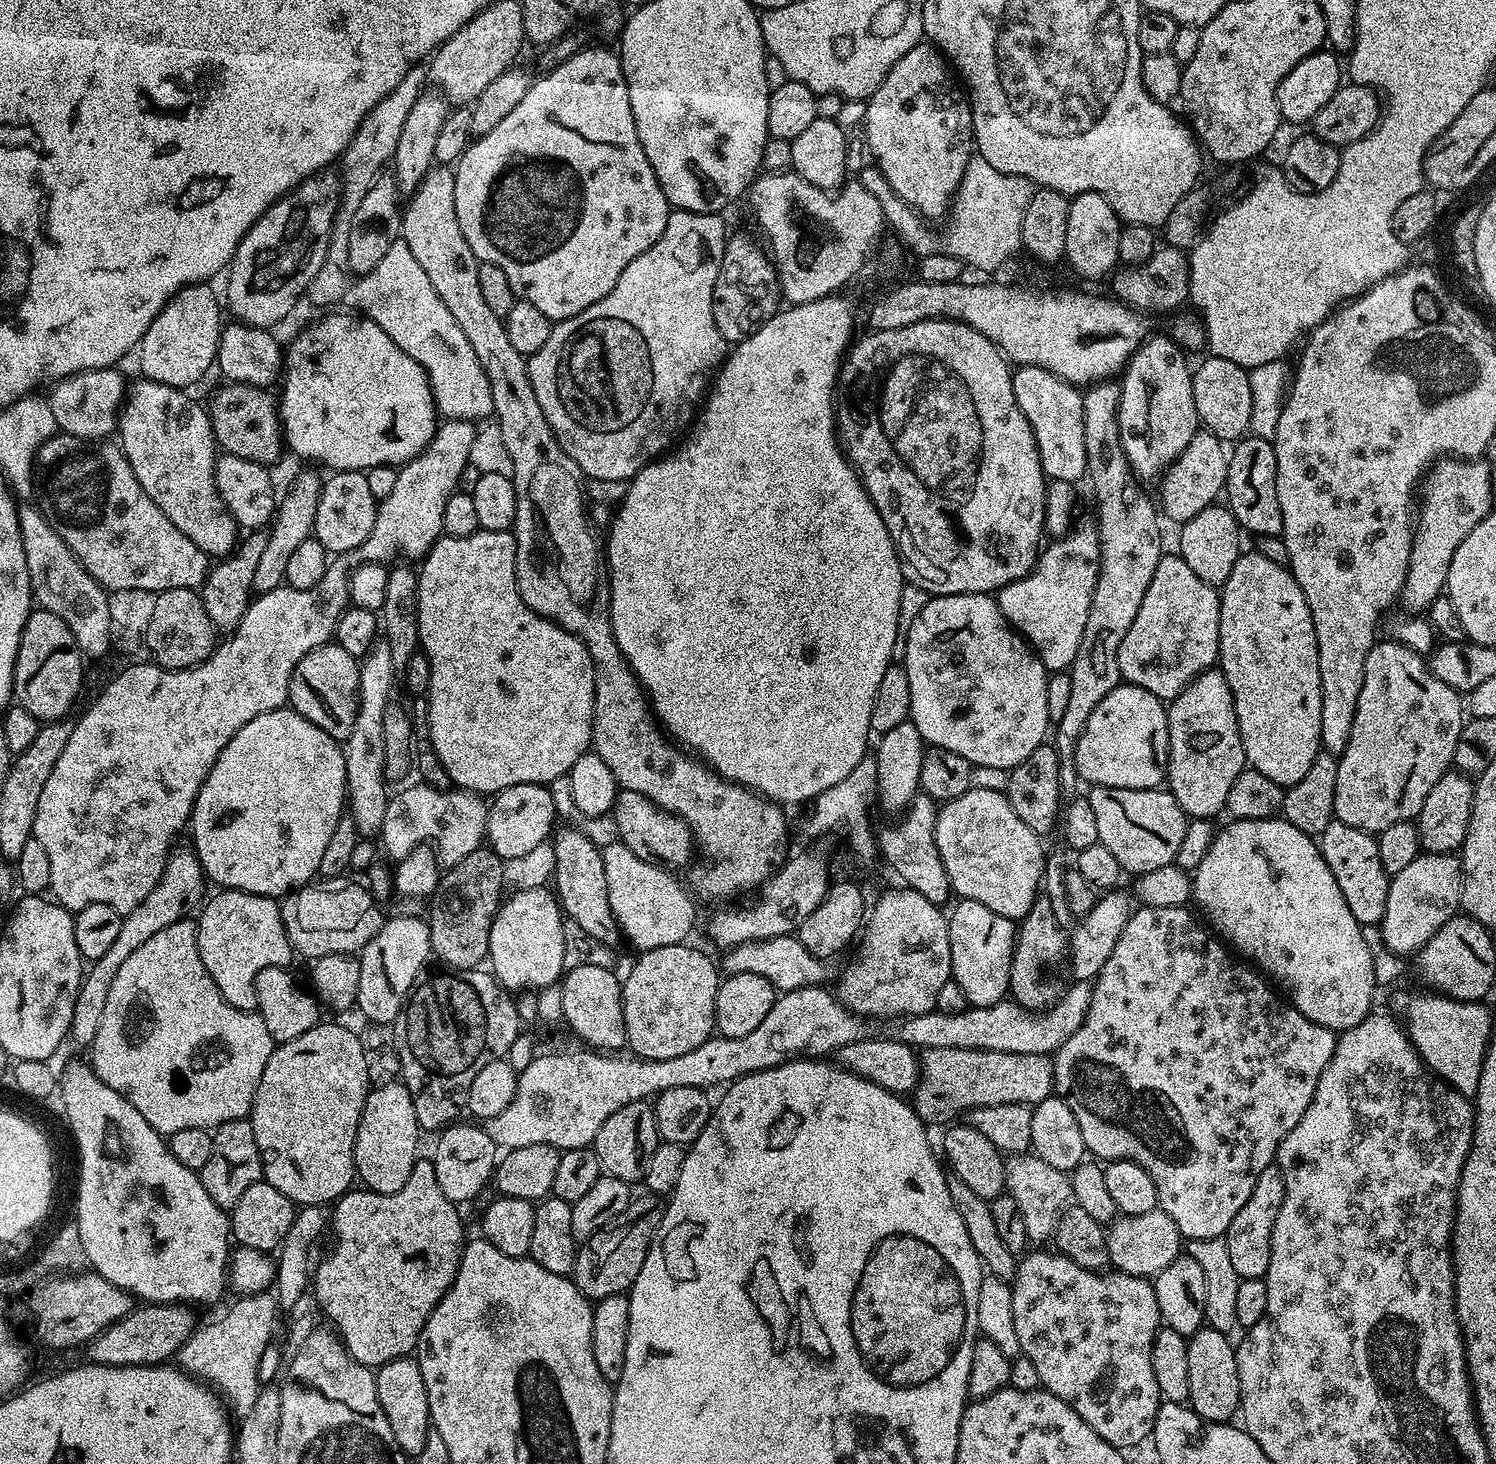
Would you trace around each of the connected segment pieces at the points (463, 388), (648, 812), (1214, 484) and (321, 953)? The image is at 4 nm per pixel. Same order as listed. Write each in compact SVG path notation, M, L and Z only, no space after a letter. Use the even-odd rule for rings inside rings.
M398 238L390 250L386 250L386 258L382 258L374 270L355 282L352 296L360 307L357 309L368 307L368 319L382 326L394 346L410 354L410 358L426 370L437 413L444 420L487 421L493 415L492 387L482 370L482 362L478 362L478 354L474 354L470 342L466 342L462 326L458 326L454 314L446 310L442 298L438 298L438 290L430 286L430 278L426 278L403 238Z
M634 790L617 791L610 820L616 823L619 843L625 844L635 856L651 864L677 870L691 858L692 848L694 852L694 837L688 823L681 816L662 810L657 804L650 802L650 798Z
M1196 431L1194 438L1190 438L1190 446L1186 446L1186 450L1182 450L1182 454L1178 454L1175 462L1159 477L1159 511L1175 522L1183 522L1194 518L1194 514L1202 514L1202 510L1213 507L1219 501L1216 500L1219 496L1221 499L1228 483L1228 457L1225 441L1210 431Z
M325 877L295 889L283 897L280 913L295 955L301 955L308 959L308 962L314 962L318 957L328 957L330 954L353 955L359 953L367 942L378 934L386 919L385 913L382 914L380 910L381 905L363 883L360 885L349 878L351 877Z

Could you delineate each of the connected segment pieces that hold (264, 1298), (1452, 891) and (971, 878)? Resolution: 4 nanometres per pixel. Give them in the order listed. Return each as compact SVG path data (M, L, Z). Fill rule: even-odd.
M271 1291L240 1296L237 1301L217 1324L197 1327L192 1337L180 1348L178 1364L189 1376L211 1385L230 1409L231 1415L239 1418L250 1414L260 1393L259 1358L268 1344L273 1343L272 1331L276 1328L278 1307Z
M1424 852L1388 881L1386 910L1379 922L1384 945L1397 954L1415 954L1445 922L1461 911L1462 869L1459 855Z
M971 787L966 794L962 794L958 798L943 801L936 813L936 845L938 846L940 861L948 875L951 891L961 900L982 902L982 906L990 906L990 910L994 910L994 914L1002 914L1006 918L1017 922L1023 920L1024 915L1030 910L1030 906L1034 906L1046 871L1046 855L1044 856L1044 848L1040 845L1040 840L1041 837L1038 833L1030 830L1030 826L1026 826L1026 822L1022 822L1022 818L1018 818L1018 814L1014 814L1014 806L1010 806L1007 795L998 790L982 790L981 788Z

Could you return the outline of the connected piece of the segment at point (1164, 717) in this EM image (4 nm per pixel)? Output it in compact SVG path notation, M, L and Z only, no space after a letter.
M1121 682L1086 718L1086 726L1076 743L1076 775L1088 786L1146 790L1165 783L1168 770L1168 710L1165 701L1159 700L1150 690Z

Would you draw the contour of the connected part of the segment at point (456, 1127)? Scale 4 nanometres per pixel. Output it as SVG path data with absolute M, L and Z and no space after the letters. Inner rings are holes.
M453 1122L439 1133L440 1141L436 1144L436 1153L430 1156L434 1166L434 1174L438 1174L438 1186L442 1186L442 1194L454 1202L472 1200L484 1187L489 1187L498 1163L496 1143L486 1134L479 1123L464 1124Z

